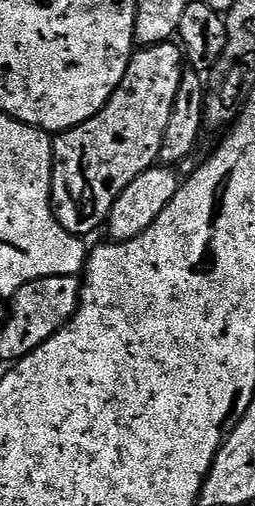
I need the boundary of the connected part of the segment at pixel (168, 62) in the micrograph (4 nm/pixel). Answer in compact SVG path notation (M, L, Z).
M176 42L160 43L154 47L134 50L133 60L123 73L123 81L95 117L83 121L70 131L62 131L53 139L53 212L67 229L67 233L89 237L92 231L106 226L115 201L148 167L160 160L163 133L167 133L167 121L171 121L171 109L175 105L175 93L179 89L183 70L183 51Z

